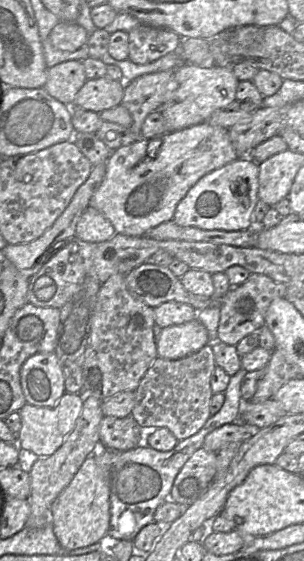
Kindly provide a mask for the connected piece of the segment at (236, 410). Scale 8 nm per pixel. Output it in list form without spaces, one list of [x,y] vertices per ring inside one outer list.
[[[240,369],[231,376],[221,409],[211,415],[196,434],[178,441],[172,450],[158,451],[143,442],[132,450],[114,452],[114,461],[110,466],[110,522],[107,543],[133,541],[144,526],[153,523],[155,510],[169,498],[177,474],[192,454],[203,446],[205,437],[225,424],[239,421],[240,409],[244,403],[241,384],[245,374],[246,371]]]

